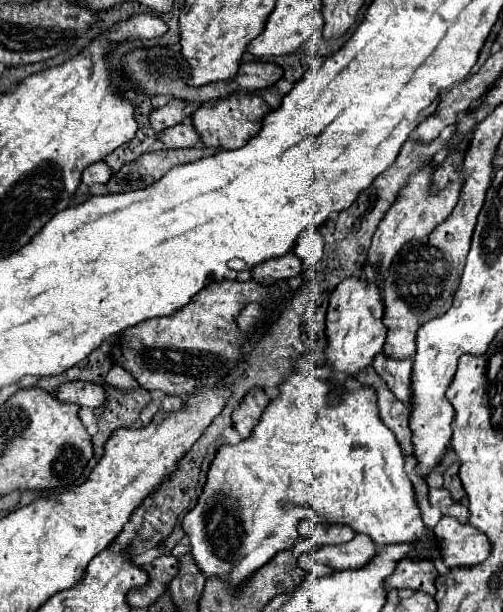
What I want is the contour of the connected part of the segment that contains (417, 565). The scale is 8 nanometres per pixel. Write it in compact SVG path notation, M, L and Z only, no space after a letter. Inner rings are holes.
M406 556L404 560L398 562L394 574L386 580L388 588L412 588L412 590L420 590L426 592L430 596L436 594L436 580L438 572L432 560L412 560L410 556Z

